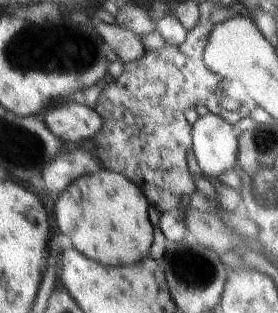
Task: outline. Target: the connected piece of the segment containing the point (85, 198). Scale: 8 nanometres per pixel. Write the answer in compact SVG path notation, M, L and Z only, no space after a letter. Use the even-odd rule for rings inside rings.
M101 169L71 182L61 192L55 212L59 230L71 238L73 246L89 260L105 266L135 264L149 254L153 244L154 227L147 216L149 202L143 192L119 172Z

